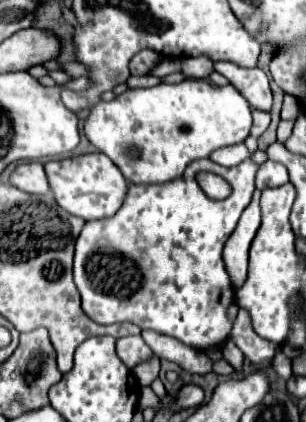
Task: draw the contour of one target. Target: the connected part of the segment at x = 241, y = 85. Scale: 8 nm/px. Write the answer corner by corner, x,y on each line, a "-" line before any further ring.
218,62
214,64
216,72
226,76
230,84
248,100
250,108
270,112
272,108
272,92
268,84
268,76
258,70
244,70
232,62

